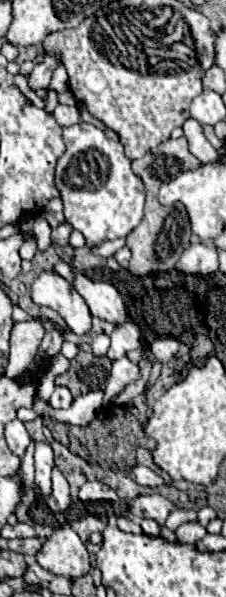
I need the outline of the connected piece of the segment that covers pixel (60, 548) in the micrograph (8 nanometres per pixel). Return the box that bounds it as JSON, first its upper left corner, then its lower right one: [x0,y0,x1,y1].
[36,526,92,580]

